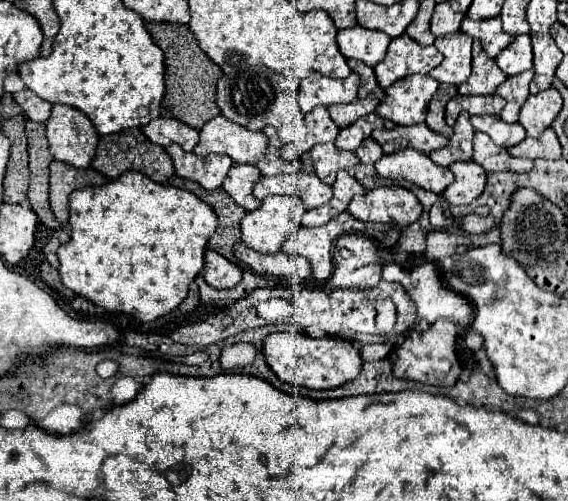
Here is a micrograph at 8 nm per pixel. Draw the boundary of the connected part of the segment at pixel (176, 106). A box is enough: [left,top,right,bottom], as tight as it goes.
[148,22,222,130]

